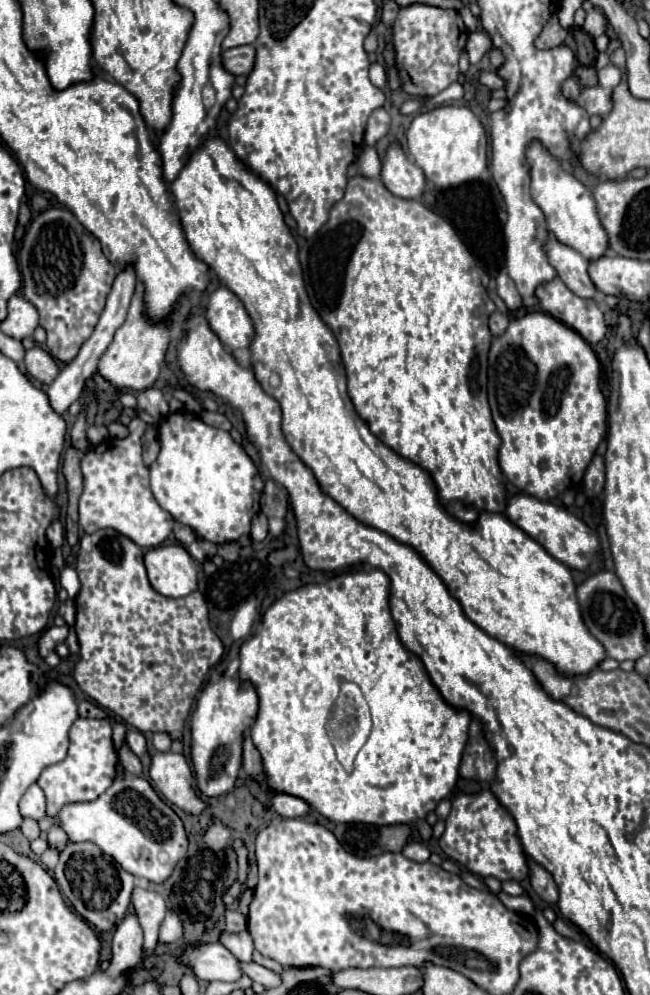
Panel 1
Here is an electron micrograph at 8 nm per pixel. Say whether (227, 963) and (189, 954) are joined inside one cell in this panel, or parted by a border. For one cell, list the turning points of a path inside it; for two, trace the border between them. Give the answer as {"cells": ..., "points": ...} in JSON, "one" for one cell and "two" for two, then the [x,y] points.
{"cells":"one","points":[[208,957]]}

